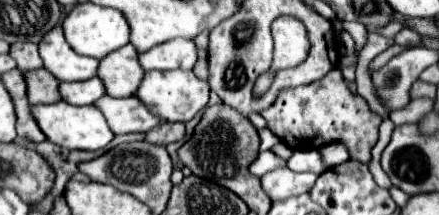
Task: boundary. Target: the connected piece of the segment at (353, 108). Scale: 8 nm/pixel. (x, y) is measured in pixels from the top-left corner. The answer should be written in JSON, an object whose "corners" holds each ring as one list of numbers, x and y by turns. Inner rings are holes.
{"corners":[[338,67,322,77,322,81,282,89,274,105,260,115,266,119,266,127,292,149,320,149,322,145,340,141,346,145,350,159,362,163,372,159,370,151,378,141,378,127,382,123,382,117,368,107,364,97,350,93]]}

